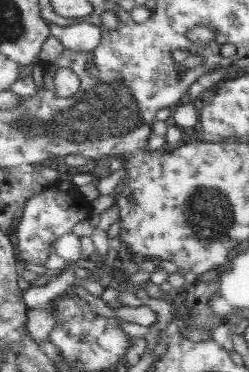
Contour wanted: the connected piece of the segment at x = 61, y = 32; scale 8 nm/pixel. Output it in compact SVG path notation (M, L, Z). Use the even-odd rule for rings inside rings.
M89 22L62 25L49 23L51 36L59 39L64 49L71 51L93 51L100 43L101 28Z

